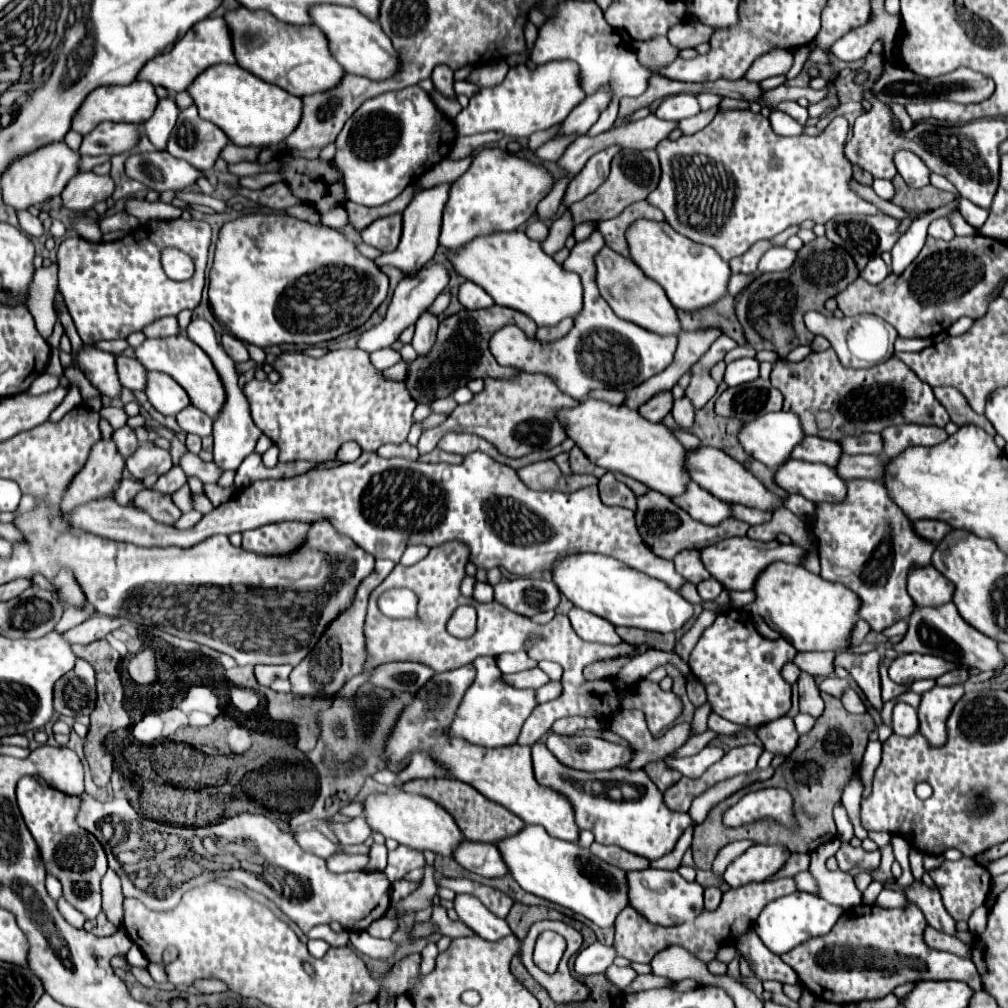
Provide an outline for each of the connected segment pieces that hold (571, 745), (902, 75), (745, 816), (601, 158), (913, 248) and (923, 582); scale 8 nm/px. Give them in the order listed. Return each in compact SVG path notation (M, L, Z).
M550 735L546 741L548 749L568 767L584 771L604 771L630 763L634 759L632 747L622 747L598 737L586 735Z
M886 63L882 77L876 81L876 85L872 85L872 93L882 101L882 103L900 103L900 105L908 105L908 103L920 103L920 101L934 101L934 99L946 99L946 101L954 101L954 103L980 103L984 99L988 99L994 93L994 83L992 79L968 69L968 67L960 67L952 73L940 75L940 77L922 77L906 67L900 65L890 65Z
M762 789L742 797L732 809L724 813L724 823L728 827L738 827L752 823L762 817L774 817L788 827L794 827L792 797L784 789Z
M608 147L608 149L600 151L598 155L594 155L592 159L588 159L584 169L574 177L574 181L570 181L570 185L566 189L566 195L562 199L562 203L566 207L584 199L588 193L596 191L596 187L600 187L604 183L604 179L608 177L608 171L610 171L610 161L618 149L620 147Z
M953 201L951 205L938 208L927 214L926 217L920 217L920 219L914 219L910 231L906 231L898 241L896 245L892 247L892 273L900 275L914 259L916 255L920 253L920 249L924 247L924 241L926 241L926 231L928 231L928 225L930 221L938 217L945 216L955 208L957 208L958 202Z
M932 565L912 567L908 573L908 593L916 605L942 605L952 601L952 583Z

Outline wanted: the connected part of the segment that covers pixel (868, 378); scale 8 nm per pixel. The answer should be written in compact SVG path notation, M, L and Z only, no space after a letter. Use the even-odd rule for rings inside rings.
M826 349L826 351L820 351L820 353L812 351L806 359L798 361L798 363L776 361L774 367L772 367L772 373L770 373L770 381L784 395L782 411L796 413L804 433L818 435L818 437L824 437L824 439L836 439L838 441L842 435L860 435L864 431L880 433L888 425L902 425L902 423L944 427L950 421L948 413L944 411L944 407L934 397L932 387L928 383L920 381L914 375L912 369L904 367L904 363L898 357L892 357L892 359L884 361L876 367L870 367L870 369L846 369L846 367L842 367L842 363L838 361L838 357L832 349ZM832 407L840 407L840 415L834 415L832 419L828 419L828 423L824 423L820 415L828 417Z

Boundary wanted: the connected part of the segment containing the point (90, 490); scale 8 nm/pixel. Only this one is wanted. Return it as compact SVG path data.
M100 439L92 447L84 469L70 483L62 499L62 509L70 511L92 499L110 497L114 489L120 485L122 471L124 457L118 453L114 439Z

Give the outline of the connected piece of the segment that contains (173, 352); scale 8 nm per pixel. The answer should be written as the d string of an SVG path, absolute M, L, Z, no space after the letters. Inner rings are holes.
M174 335L174 337L164 337L164 339L146 339L136 349L136 359L140 359L140 363L146 369L172 375L178 381L178 385L188 393L192 405L196 405L200 411L204 411L210 419L216 419L218 413L222 411L222 407L226 403L224 383L222 383L216 367L212 365L210 357L188 337Z

